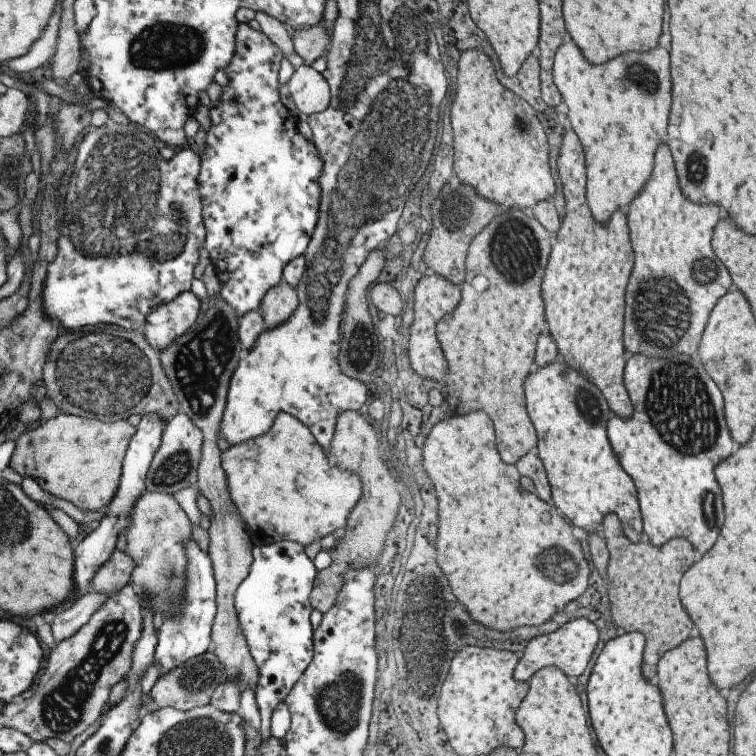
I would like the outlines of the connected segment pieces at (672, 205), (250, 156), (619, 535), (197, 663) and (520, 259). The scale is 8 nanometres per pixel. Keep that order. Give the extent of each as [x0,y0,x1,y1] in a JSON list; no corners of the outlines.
[[623,144,733,356],[197,23,323,317],[599,514,695,681],[142,651,224,713],[435,210,553,465]]

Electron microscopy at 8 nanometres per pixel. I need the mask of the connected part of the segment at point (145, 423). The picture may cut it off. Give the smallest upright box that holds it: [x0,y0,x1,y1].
[53,414,166,613]

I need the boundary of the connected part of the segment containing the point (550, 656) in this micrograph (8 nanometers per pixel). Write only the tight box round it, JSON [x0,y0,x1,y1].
[512,618,598,682]

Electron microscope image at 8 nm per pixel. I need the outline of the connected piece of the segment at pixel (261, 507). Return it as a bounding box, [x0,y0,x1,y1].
[220,412,361,547]

